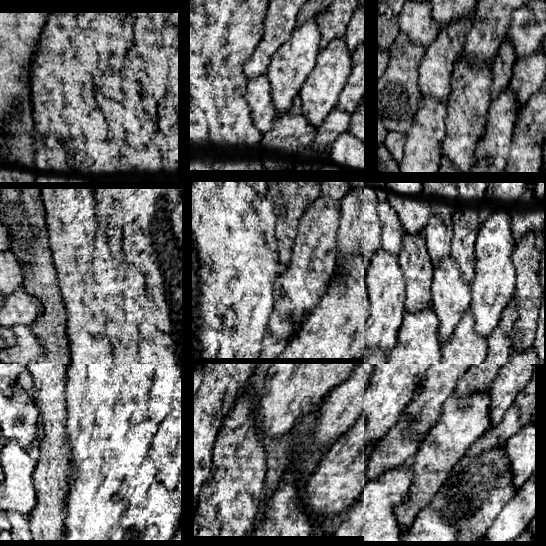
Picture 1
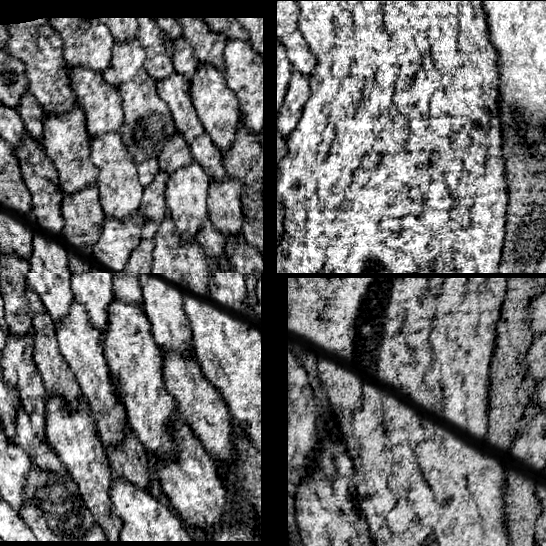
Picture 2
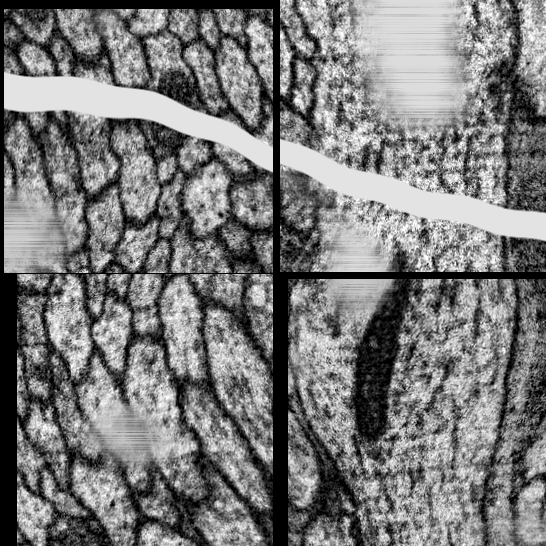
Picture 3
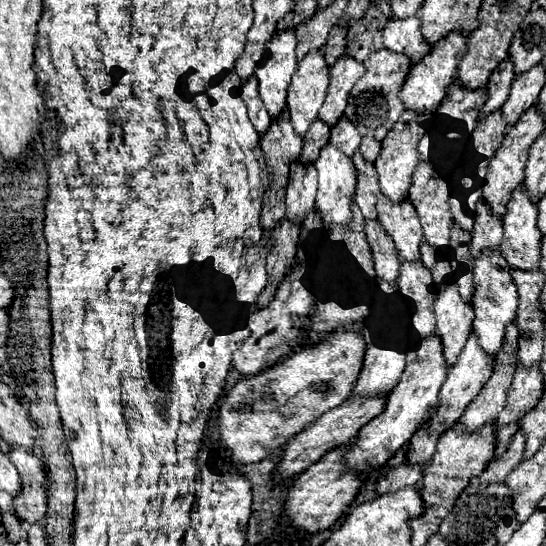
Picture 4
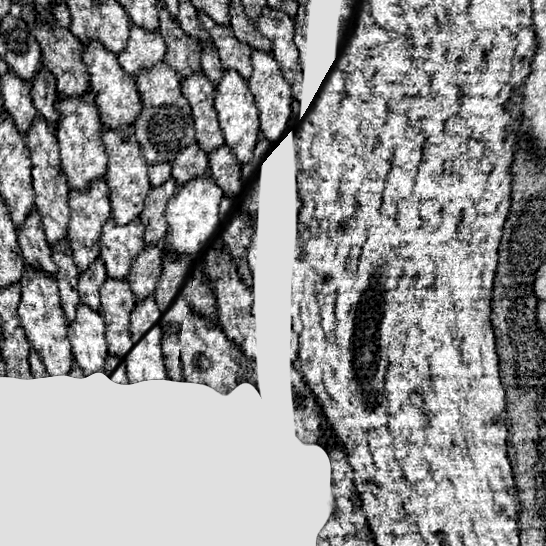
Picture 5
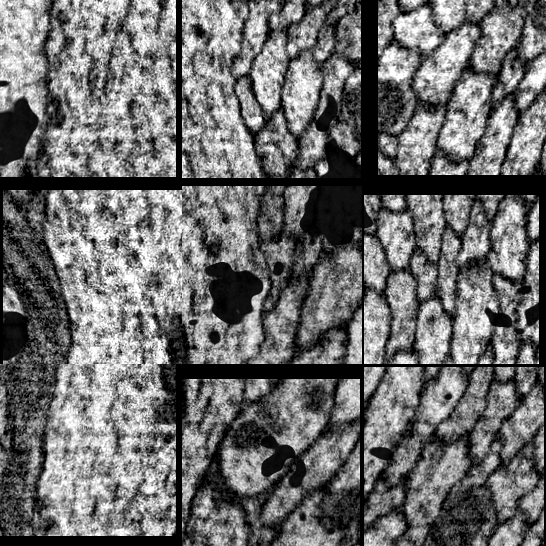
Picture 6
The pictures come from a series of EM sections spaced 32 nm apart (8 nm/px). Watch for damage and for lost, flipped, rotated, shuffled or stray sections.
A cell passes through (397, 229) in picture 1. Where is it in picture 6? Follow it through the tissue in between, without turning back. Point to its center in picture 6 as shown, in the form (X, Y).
(371, 262)

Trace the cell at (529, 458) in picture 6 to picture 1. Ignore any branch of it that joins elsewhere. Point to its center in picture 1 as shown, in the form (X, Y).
(529, 446)

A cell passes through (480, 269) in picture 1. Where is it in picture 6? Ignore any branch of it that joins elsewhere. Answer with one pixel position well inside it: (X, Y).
(477, 306)

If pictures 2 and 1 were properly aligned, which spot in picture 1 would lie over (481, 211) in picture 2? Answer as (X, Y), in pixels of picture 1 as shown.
(68, 204)

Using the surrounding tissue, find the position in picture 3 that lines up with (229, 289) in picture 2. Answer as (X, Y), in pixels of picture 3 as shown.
(263, 287)

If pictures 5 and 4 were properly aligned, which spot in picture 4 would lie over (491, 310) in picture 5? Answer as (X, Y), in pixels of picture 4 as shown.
(51, 317)

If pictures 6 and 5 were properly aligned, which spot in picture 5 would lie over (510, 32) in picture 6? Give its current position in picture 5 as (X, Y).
(53, 56)

